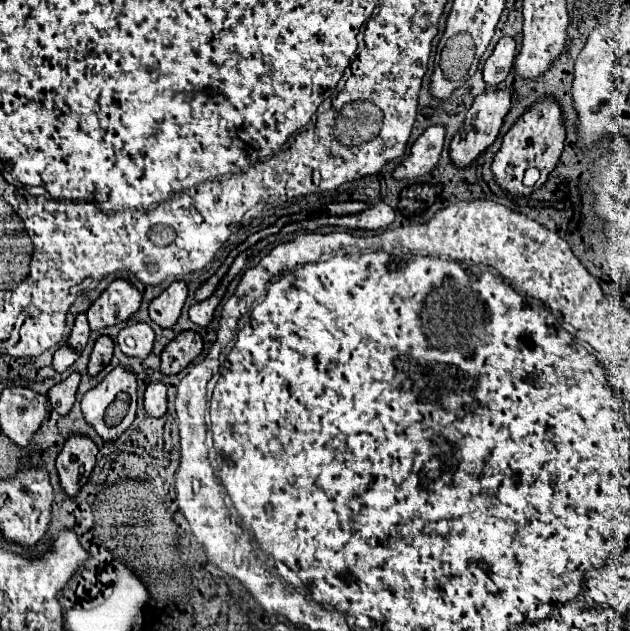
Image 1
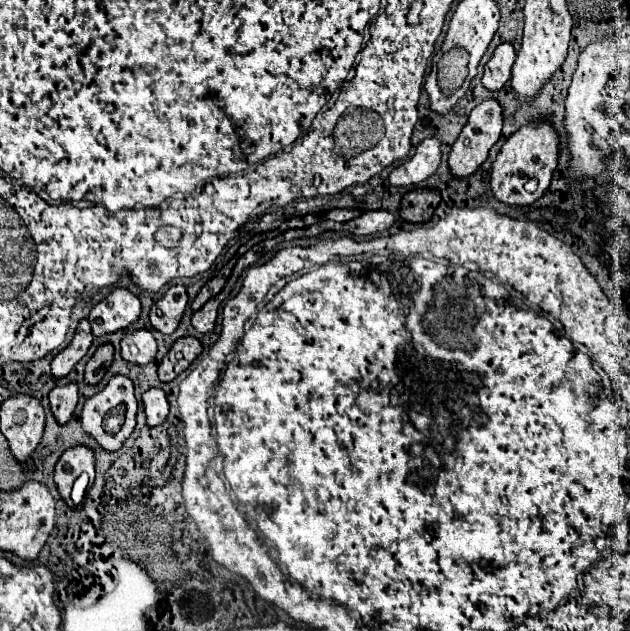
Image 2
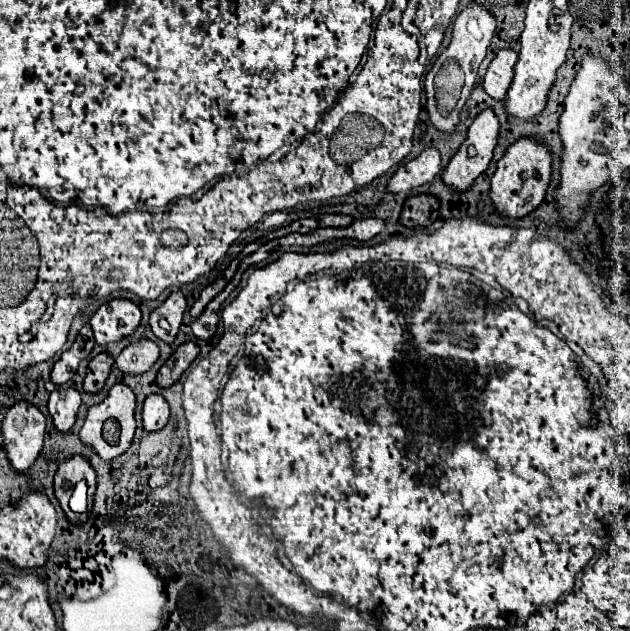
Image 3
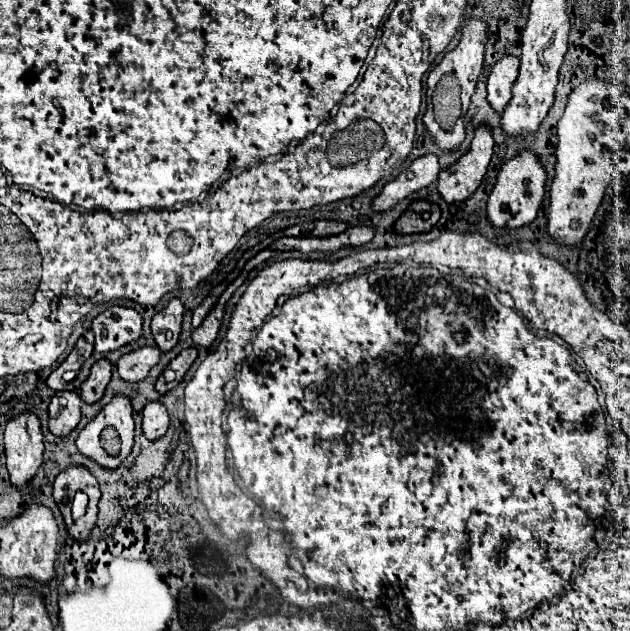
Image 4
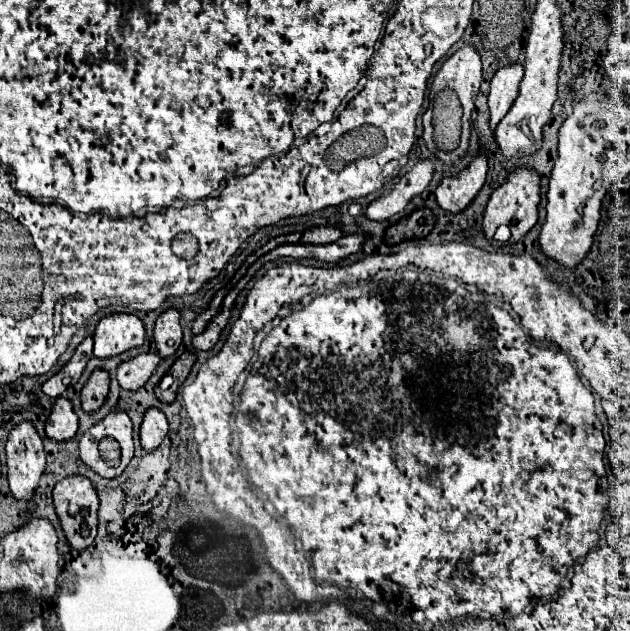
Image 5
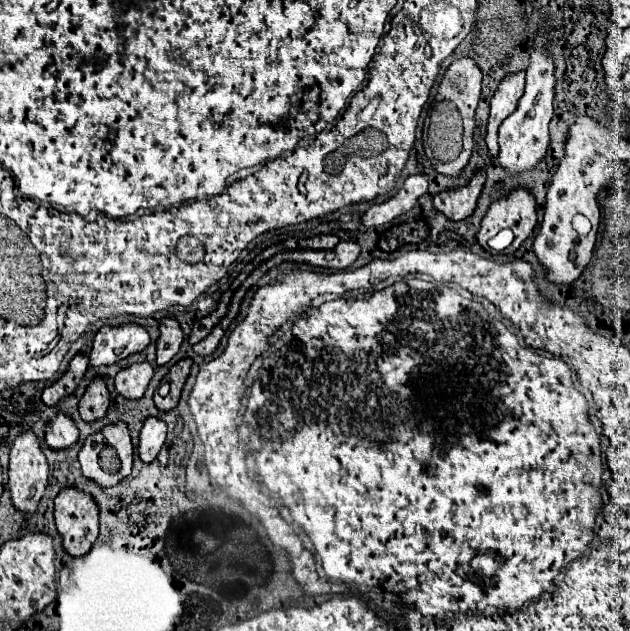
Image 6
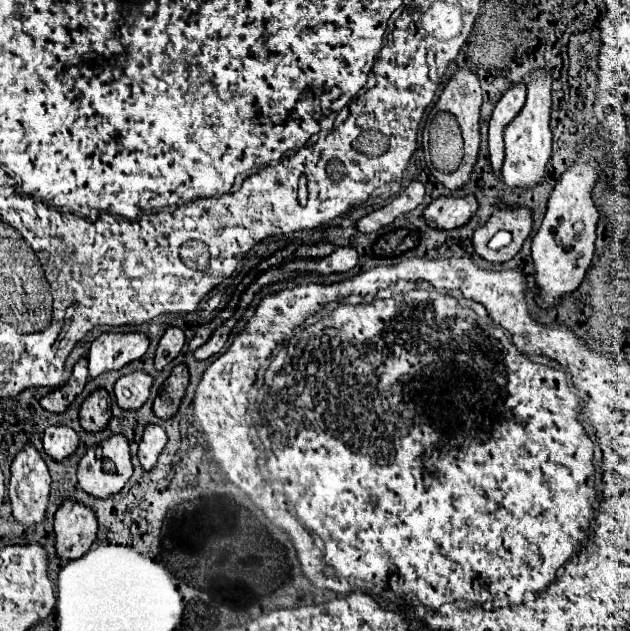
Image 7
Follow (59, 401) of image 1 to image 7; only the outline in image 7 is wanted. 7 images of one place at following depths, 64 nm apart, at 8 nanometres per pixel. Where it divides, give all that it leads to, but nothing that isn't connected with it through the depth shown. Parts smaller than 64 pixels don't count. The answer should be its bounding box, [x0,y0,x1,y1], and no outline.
[42,426,78,462]

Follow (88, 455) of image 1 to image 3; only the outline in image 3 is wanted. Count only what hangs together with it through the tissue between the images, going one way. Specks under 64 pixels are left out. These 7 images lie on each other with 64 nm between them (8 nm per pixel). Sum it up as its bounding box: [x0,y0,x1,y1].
[54,456,96,526]

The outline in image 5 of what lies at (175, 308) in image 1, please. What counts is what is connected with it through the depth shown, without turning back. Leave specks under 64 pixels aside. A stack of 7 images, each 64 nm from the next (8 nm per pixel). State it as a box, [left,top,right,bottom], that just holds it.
[154,308,182,358]

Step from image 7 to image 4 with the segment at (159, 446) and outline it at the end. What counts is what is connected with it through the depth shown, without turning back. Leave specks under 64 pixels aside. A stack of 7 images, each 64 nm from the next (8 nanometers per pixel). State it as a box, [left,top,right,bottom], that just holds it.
[142,402,168,442]

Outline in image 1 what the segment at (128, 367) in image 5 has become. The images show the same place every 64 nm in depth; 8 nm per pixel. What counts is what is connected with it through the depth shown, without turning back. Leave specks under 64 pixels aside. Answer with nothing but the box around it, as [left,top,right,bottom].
[118,322,154,358]

